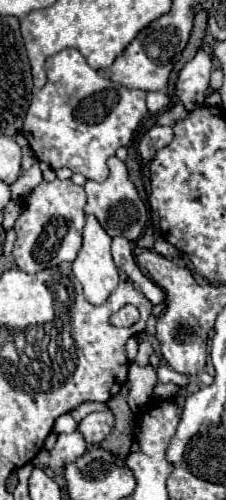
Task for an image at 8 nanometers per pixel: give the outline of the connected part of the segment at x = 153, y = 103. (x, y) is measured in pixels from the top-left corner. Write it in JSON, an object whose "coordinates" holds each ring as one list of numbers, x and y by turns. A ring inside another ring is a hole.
{"coordinates":[[148,93,148,111,150,113,158,113,162,109,166,109,170,105,170,97,166,93]]}

